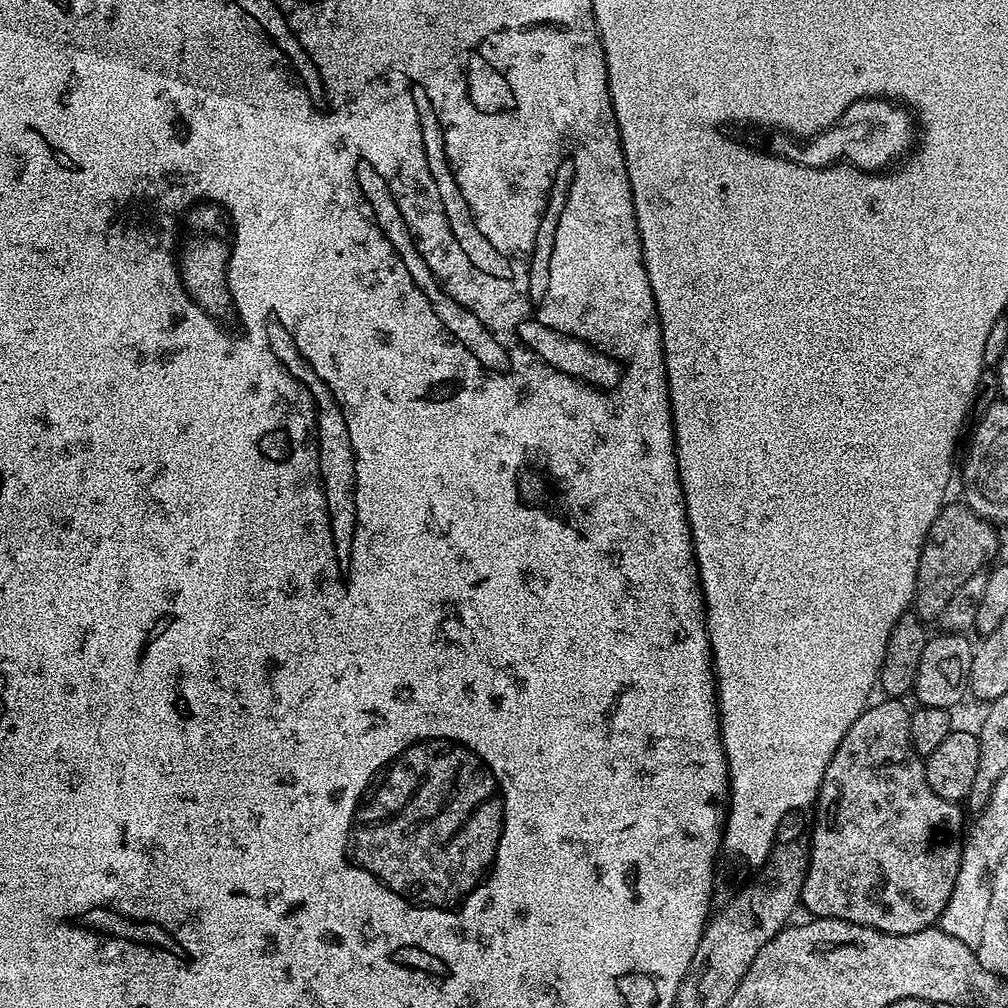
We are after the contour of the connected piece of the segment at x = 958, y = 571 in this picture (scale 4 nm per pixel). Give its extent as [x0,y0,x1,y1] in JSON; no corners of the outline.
[914,502,1000,622]

